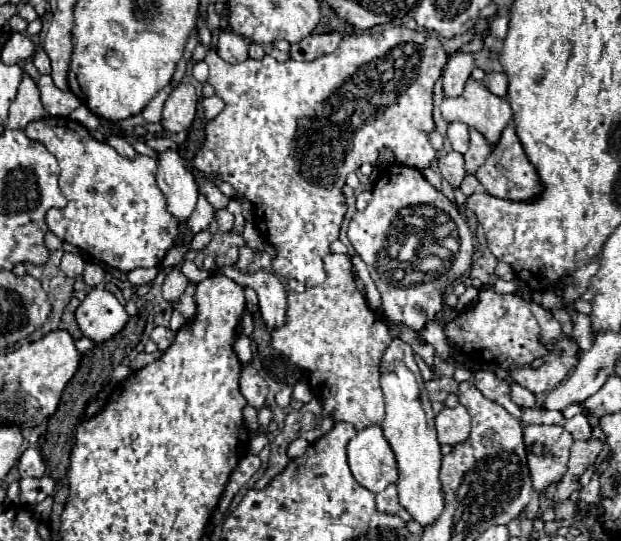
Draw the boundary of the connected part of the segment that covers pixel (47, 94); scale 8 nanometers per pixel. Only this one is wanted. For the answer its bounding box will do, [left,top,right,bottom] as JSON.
[37,76,81,118]

